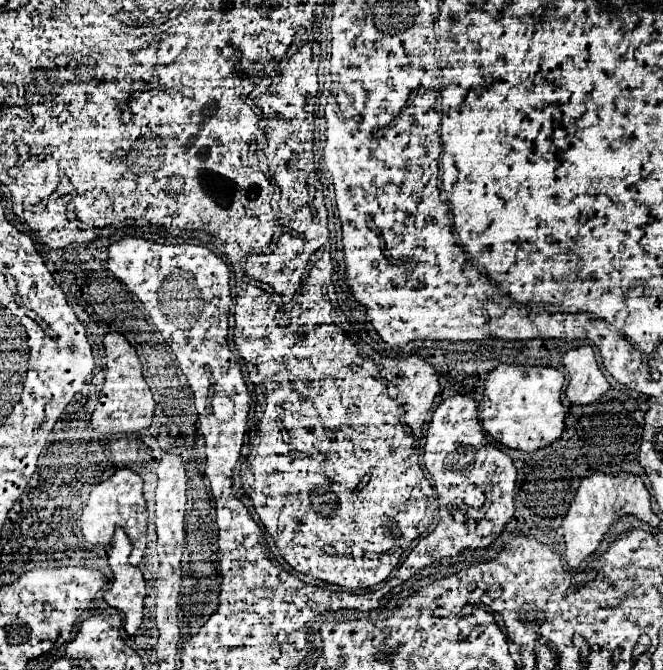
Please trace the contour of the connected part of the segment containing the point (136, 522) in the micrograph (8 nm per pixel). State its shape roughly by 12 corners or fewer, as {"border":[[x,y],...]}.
{"border":[[120,469],[98,483],[80,517],[90,543],[130,537],[132,565],[146,547],[142,479]]}

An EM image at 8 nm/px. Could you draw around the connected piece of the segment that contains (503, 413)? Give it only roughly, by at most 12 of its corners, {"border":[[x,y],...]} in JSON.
{"border":[[498,365],[482,425],[534,453],[562,437],[564,375]]}

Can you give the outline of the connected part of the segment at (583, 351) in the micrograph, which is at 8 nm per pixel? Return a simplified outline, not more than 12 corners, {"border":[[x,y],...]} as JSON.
{"border":[[592,347],[566,351],[566,397],[596,403],[610,389]]}

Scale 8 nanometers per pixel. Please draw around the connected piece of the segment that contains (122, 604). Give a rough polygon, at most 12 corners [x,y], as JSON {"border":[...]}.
{"border":[[138,567],[114,569],[104,601],[126,615],[135,636],[143,621],[146,583]]}

